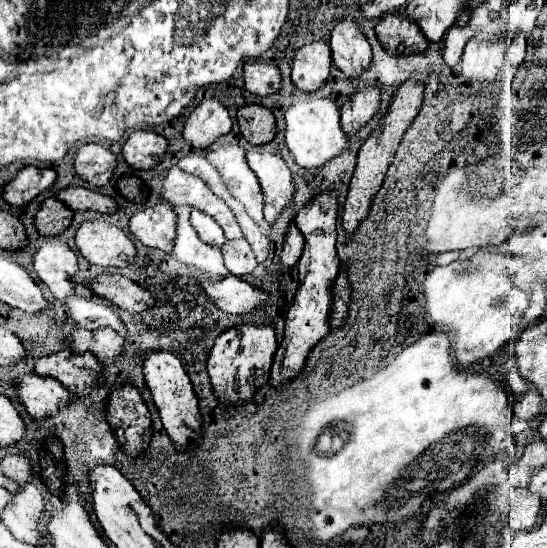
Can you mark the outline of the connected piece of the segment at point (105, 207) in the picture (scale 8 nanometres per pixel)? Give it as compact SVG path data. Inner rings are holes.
M69 186L57 192L57 200L69 206L71 210L95 210L95 212L115 212L117 204L111 196L103 196L95 190L81 188L81 186Z

